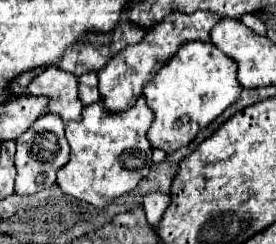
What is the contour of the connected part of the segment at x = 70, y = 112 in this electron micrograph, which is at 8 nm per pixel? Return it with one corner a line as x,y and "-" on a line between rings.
46,66
28,86
32,96
50,96
48,112
62,116
64,122
78,120
82,102
78,100
78,76
60,70
58,66

